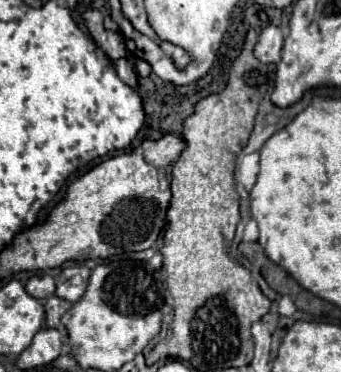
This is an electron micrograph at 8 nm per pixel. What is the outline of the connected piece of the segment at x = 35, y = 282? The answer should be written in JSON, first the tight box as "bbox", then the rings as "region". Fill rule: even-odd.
{"bbox":[24,275,56,299],"region":[[[34,275],[28,279],[24,289],[34,299],[48,299],[56,291],[56,281],[50,275]]]}

